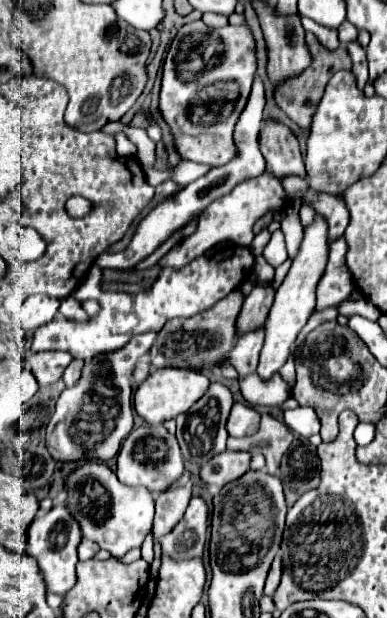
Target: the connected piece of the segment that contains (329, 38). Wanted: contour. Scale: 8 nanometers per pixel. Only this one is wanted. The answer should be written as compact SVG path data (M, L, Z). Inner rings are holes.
M302 17L302 27L304 27L306 31L312 31L312 33L316 35L316 39L318 39L326 49L332 49L332 51L338 49L340 41L338 41L338 33L336 33L336 29L318 25L316 21L312 21L312 19L308 19L308 17Z

